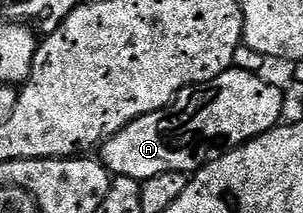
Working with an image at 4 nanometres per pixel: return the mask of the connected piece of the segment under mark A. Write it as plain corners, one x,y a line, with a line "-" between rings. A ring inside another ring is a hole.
229,68
199,86
187,86
186,89
169,102
165,110
150,112
122,128
112,138
107,138
98,150
99,161
108,167
113,175
122,178
143,180
158,176
162,172
182,172
191,175
202,169
207,162
220,157
226,150
235,150
238,146
270,132
281,125
284,114
284,94
272,82
251,74
248,70

